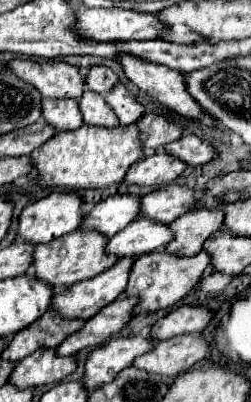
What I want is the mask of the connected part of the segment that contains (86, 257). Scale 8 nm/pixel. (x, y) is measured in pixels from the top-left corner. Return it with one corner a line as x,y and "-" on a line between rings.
73,231
73,233
53,239
51,243
37,245
35,253
33,253
33,265
31,265
35,271
35,277
41,279
43,283
51,285
53,289
69,287
73,283
93,279
93,275
107,271
117,261
115,255
105,253
105,243
107,243
107,237
97,235
95,231
91,231
89,235
85,235
81,231

